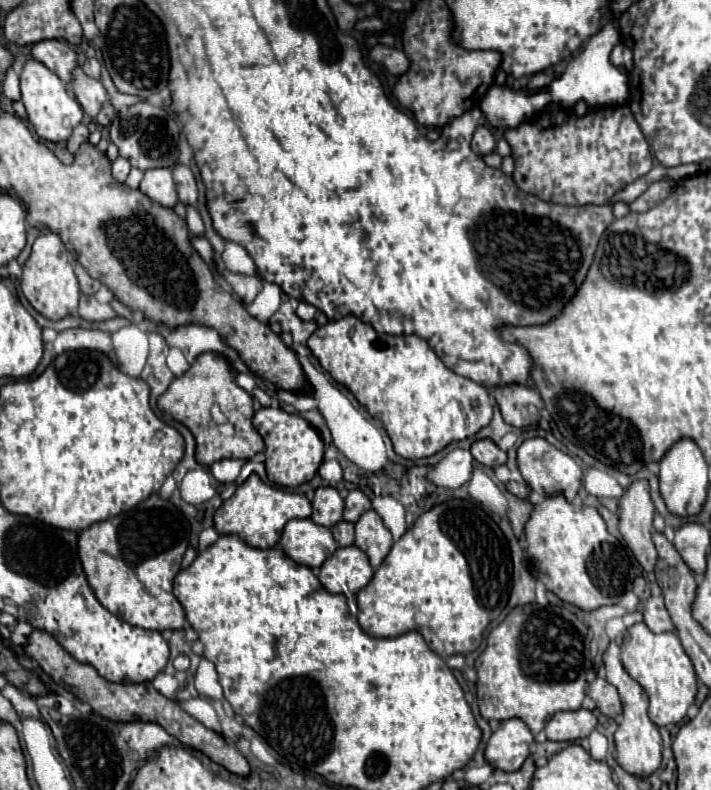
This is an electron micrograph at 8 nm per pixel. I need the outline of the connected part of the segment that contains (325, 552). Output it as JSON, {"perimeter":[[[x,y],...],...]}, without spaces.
{"perimeter":[[[311,518],[289,520],[279,544],[291,560],[309,568],[321,566],[337,550],[337,542],[331,530],[313,524]]]}

